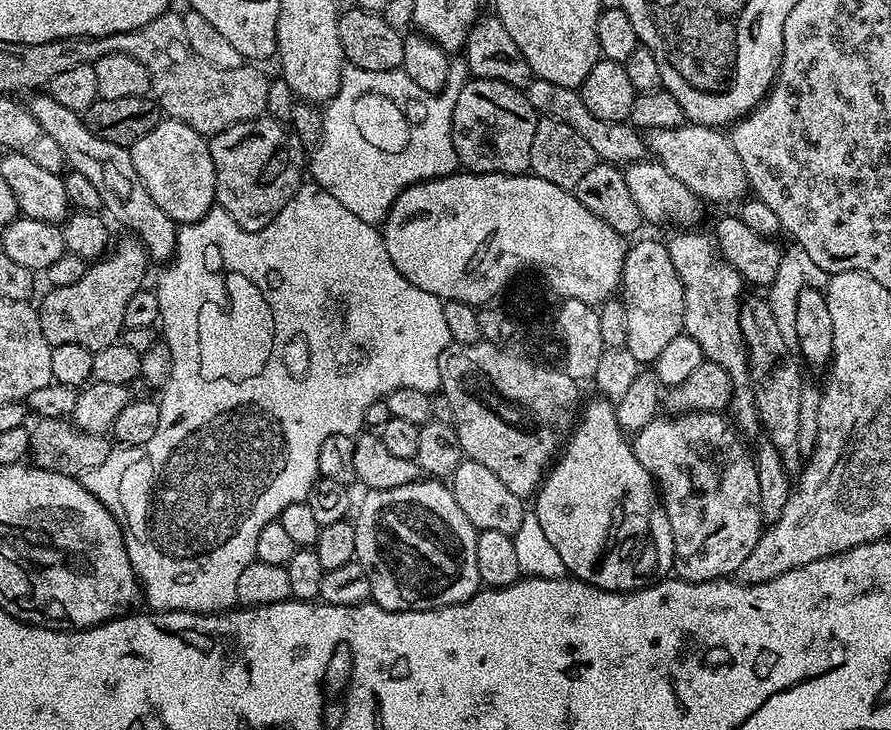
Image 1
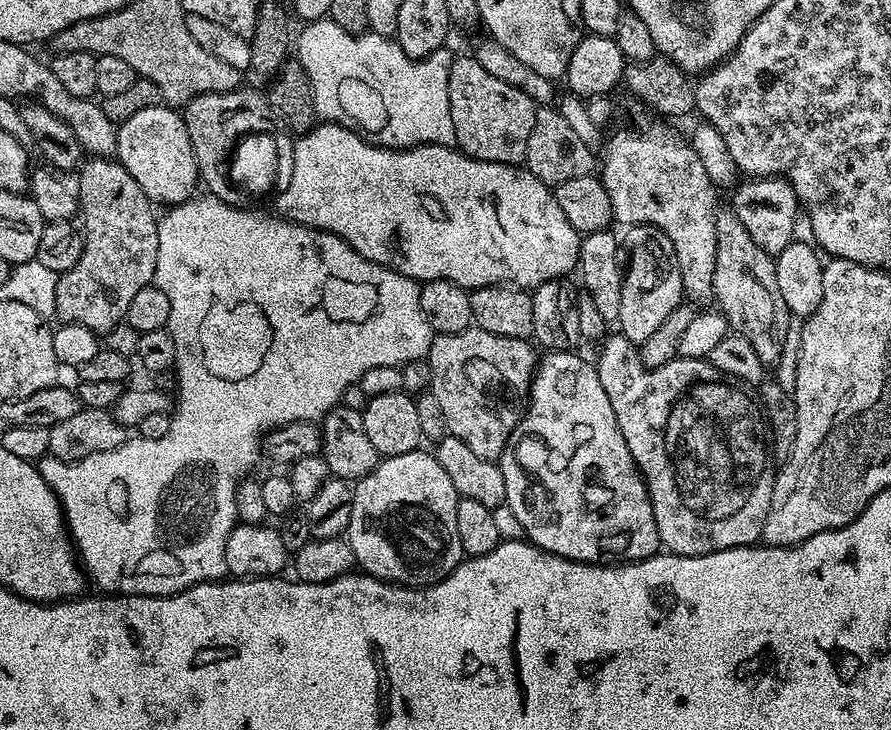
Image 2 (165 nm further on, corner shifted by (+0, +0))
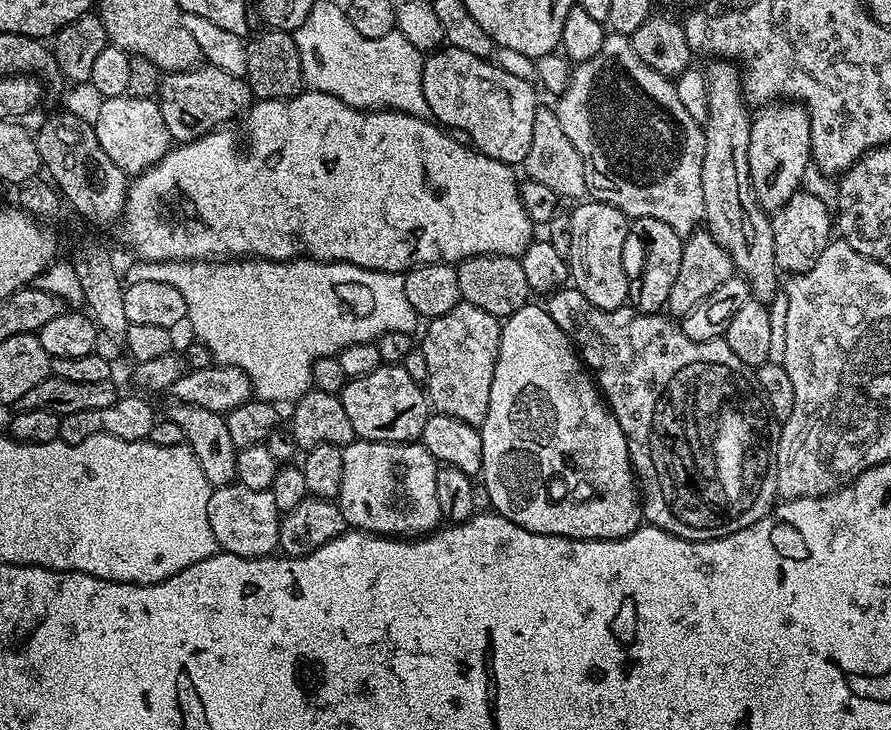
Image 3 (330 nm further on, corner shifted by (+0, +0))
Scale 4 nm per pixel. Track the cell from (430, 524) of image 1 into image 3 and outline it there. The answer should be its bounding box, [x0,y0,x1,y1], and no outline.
[338,438,442,538]

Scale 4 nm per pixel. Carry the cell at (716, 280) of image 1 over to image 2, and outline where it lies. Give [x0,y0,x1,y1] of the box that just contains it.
[598,115,718,302]

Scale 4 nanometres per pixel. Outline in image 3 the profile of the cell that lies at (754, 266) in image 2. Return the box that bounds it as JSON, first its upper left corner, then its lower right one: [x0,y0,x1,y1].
[702,59,778,302]

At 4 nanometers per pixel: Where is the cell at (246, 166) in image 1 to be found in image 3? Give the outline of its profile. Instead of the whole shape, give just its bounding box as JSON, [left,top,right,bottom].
[158,66,254,142]

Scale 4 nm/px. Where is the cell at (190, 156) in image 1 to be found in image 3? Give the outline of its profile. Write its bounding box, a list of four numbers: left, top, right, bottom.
[94,96,174,174]

